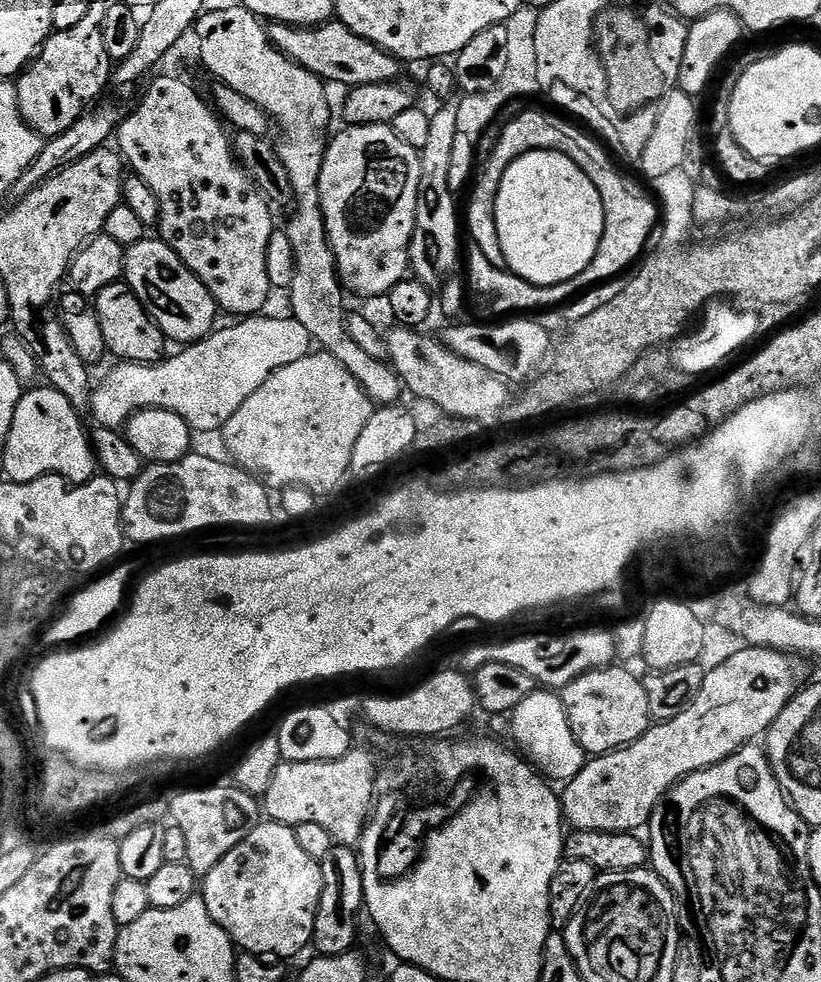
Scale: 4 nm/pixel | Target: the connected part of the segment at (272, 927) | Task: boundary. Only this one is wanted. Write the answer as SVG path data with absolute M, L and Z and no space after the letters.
M260 822L252 833L238 846L234 846L232 850L212 870L207 877L202 880L202 907L208 913L208 919L213 924L217 924L222 930L226 930L226 934L232 939L237 949L243 950L245 953L259 956L261 958L284 958L280 956L296 956L304 947L312 944L312 935L316 929L316 915L318 914L318 902L322 898L322 870L320 869L321 861L310 858L310 854L306 854L306 850L302 850L302 846L298 843L296 837L296 829L290 824L274 824L271 822Z

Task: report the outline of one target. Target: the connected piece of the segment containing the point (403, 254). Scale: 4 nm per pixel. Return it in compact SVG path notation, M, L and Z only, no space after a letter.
M353 124L343 130L329 139L320 175L320 209L324 212L328 244L336 256L336 270L349 293L384 298L410 272L408 251L416 225L420 153L406 146L387 124Z

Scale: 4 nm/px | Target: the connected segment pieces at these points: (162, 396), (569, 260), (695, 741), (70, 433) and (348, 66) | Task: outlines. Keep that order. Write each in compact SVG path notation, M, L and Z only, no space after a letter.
M257 314L232 322L229 328L217 327L205 340L187 345L177 356L169 355L159 364L117 363L117 368L91 389L90 413L99 427L120 430L136 412L161 408L178 414L193 430L218 431L266 378L311 350L309 331L295 318L279 320Z
M531 152L514 161L510 170L506 170L506 174L502 174L502 182L498 186L498 198L496 199L496 233L500 243L498 252L499 255L504 255L503 263L508 271L516 276L521 276L526 282L537 284L540 288L549 288L555 284L573 280L575 276L582 274L588 269L590 262L596 258L605 223L602 198L598 194L594 182L590 182L590 178L586 178L586 174L582 174L582 170L578 170L578 166L574 166L574 162L570 162L570 158L566 158L560 152Z
M740 646L733 656L728 656L717 668L709 667L704 673L702 690L698 698L678 718L670 718L653 723L627 748L617 748L604 756L589 759L583 770L563 785L562 815L575 830L595 832L631 832L643 829L653 819L656 807L679 780L684 780L691 772L714 766L727 756L732 756L739 748L749 747L765 735L782 714L801 687L797 661L789 653L775 652L772 648Z
M43 386L33 387L33 392L25 391L14 410L14 422L10 426L10 434L6 438L6 450L2 453L4 472L9 481L14 484L25 484L43 476L60 476L69 485L86 484L97 475L98 465L90 447L90 436L84 432L84 424L80 421L81 413L57 388Z
M339 22L318 24L310 28L273 23L268 28L268 36L276 49L287 54L298 66L310 70L310 74L319 76L325 82L333 80L336 84L344 84L345 89L393 83L402 68L401 61L386 49L354 34L354 30Z

